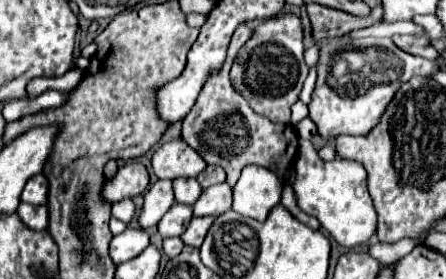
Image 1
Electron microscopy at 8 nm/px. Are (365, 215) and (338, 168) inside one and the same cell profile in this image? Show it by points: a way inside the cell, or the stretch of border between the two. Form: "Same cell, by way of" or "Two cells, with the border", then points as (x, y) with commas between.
Same cell, by way of (361, 211)

